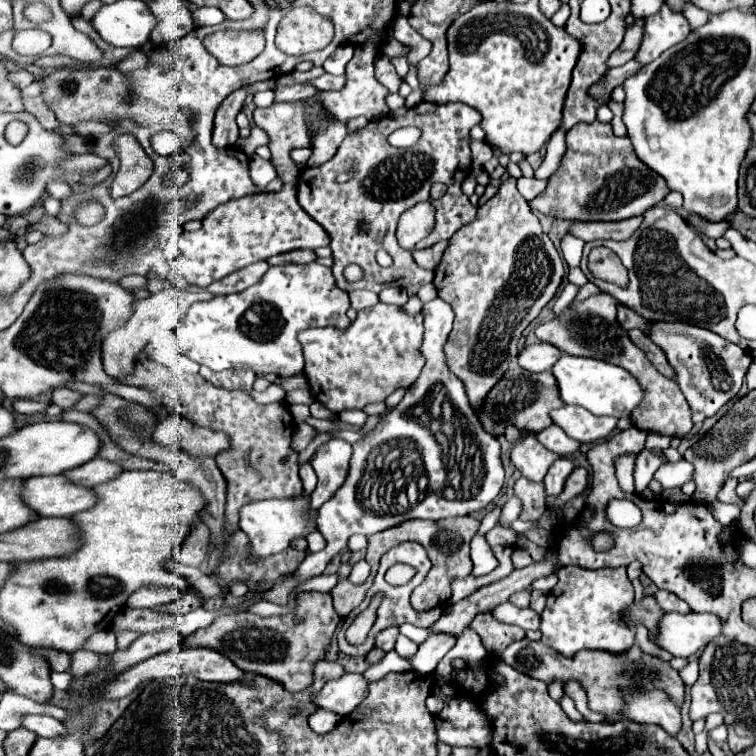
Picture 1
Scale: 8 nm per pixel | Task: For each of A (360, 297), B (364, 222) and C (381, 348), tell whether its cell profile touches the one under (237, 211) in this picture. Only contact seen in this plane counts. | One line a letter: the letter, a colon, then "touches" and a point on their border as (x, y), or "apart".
A: apart
B: touches (310, 216)
C: apart

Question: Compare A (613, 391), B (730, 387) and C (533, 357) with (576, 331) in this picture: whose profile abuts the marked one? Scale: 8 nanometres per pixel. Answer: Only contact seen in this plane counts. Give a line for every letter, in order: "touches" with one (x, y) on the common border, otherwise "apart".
A: touches (614, 365)
B: touches (684, 395)
C: touches (552, 345)

